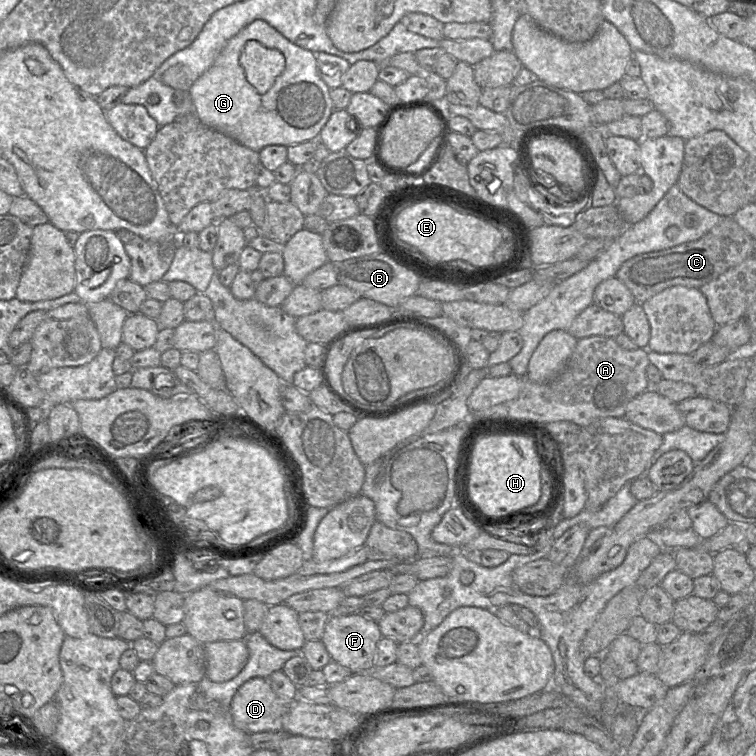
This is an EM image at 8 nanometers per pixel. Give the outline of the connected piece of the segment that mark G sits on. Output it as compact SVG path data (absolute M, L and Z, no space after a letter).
M255 20L227 42L212 66L192 84L190 96L203 125L256 152L269 145L289 147L317 140L335 110L330 88L318 74L315 54L293 44L264 20Z

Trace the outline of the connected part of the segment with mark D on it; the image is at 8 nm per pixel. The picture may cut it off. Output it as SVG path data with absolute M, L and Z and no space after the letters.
M255 677L239 687L231 702L231 714L235 727L246 733L282 731L283 717L288 713L290 702L281 699L267 679Z

